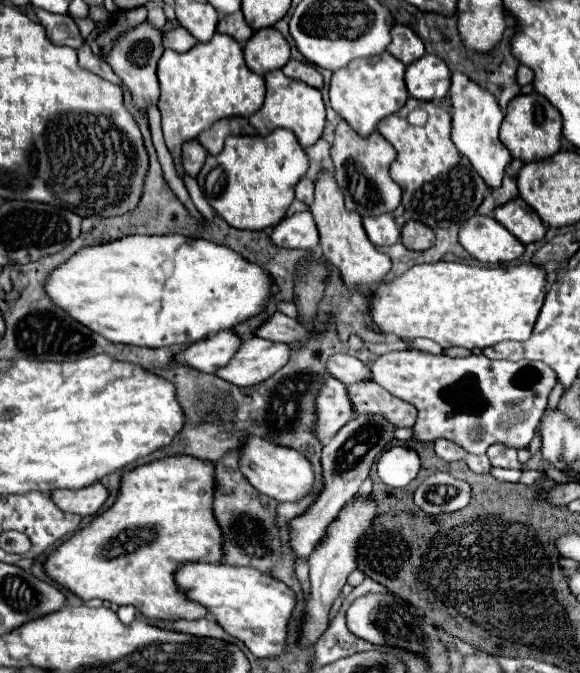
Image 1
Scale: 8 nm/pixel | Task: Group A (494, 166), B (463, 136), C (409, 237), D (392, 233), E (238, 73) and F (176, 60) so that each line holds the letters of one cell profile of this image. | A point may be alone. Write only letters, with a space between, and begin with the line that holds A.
A B
C
D
E F

